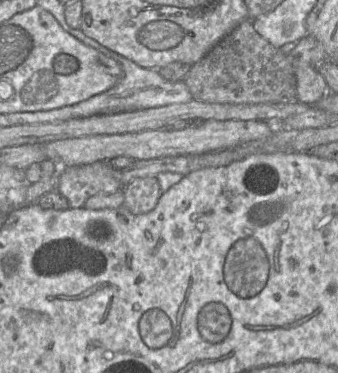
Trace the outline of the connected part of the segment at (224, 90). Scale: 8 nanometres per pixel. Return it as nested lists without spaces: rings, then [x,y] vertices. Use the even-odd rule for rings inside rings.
[[[247,19],[234,28],[221,41],[219,41],[200,61],[191,66],[190,71],[185,78],[185,83],[191,92],[193,99],[220,104],[259,104],[259,103],[291,103],[297,101],[296,76],[293,65],[288,54],[284,54],[280,48],[271,45],[267,40],[261,37],[254,29],[252,21]]]

